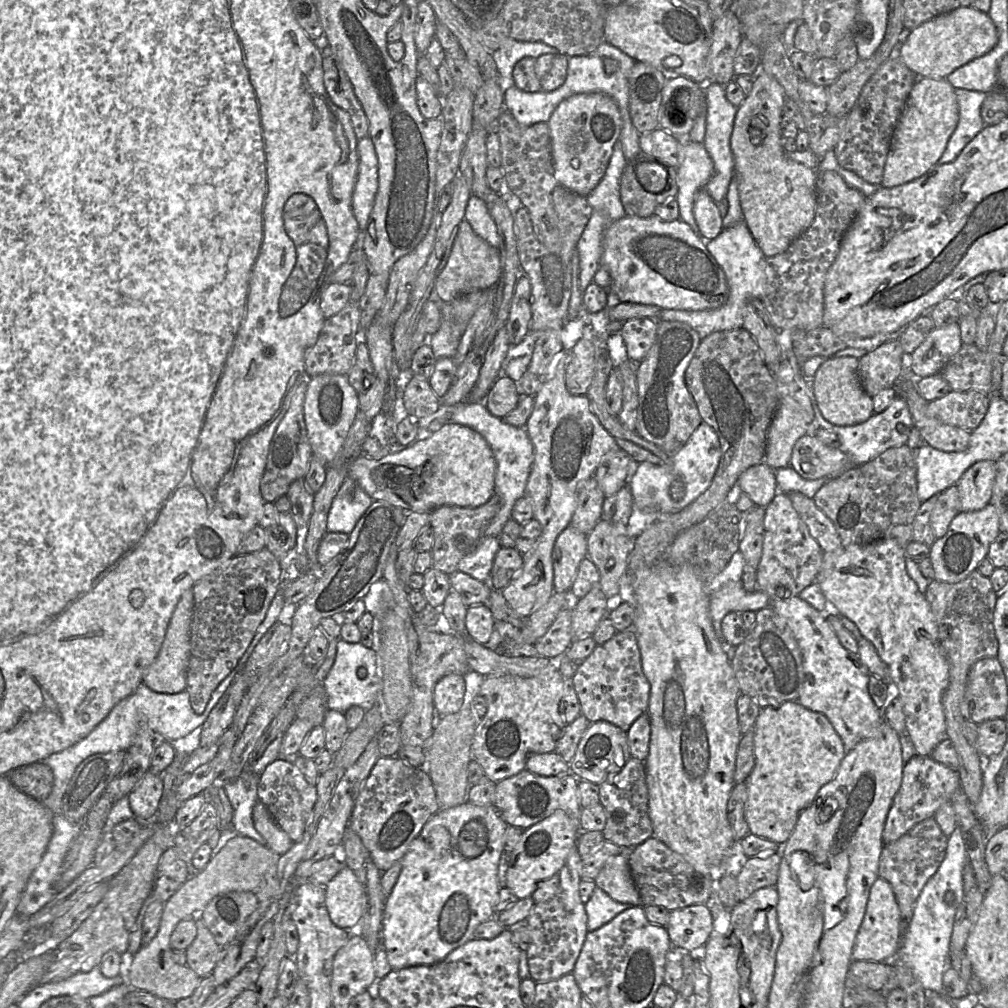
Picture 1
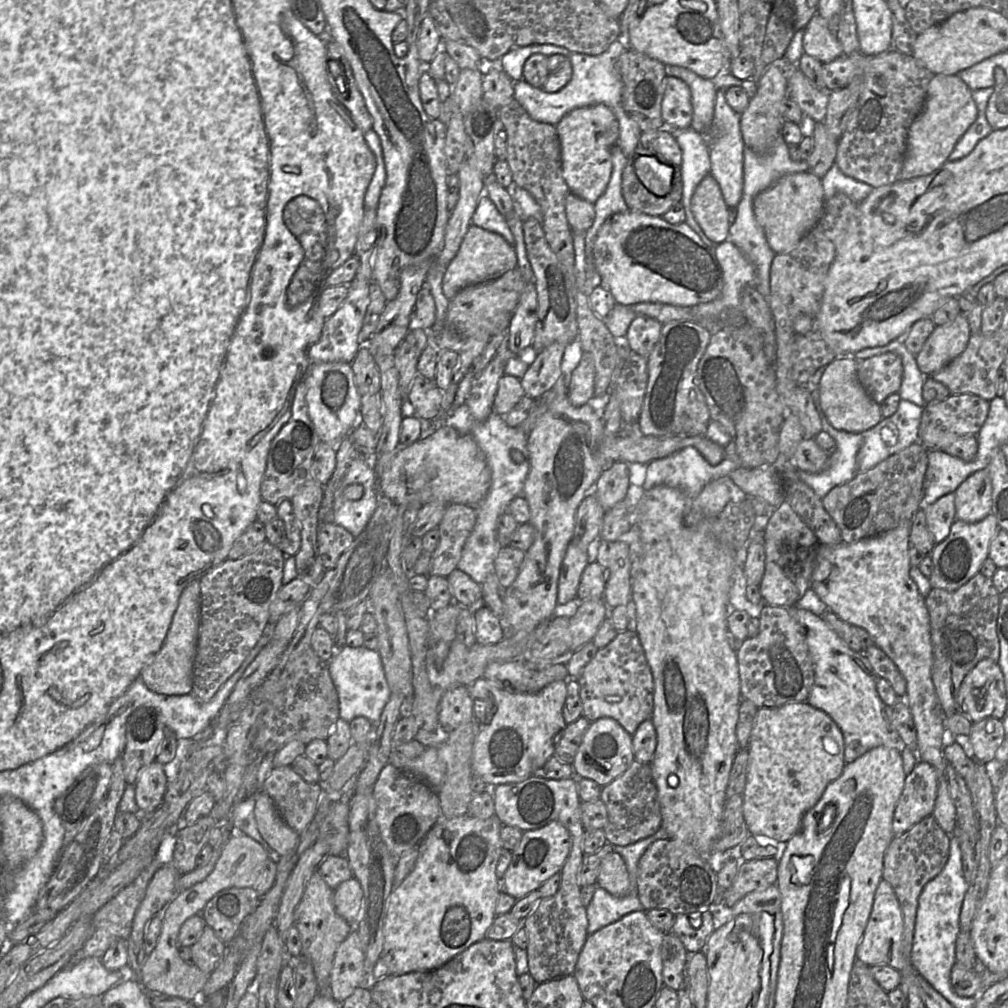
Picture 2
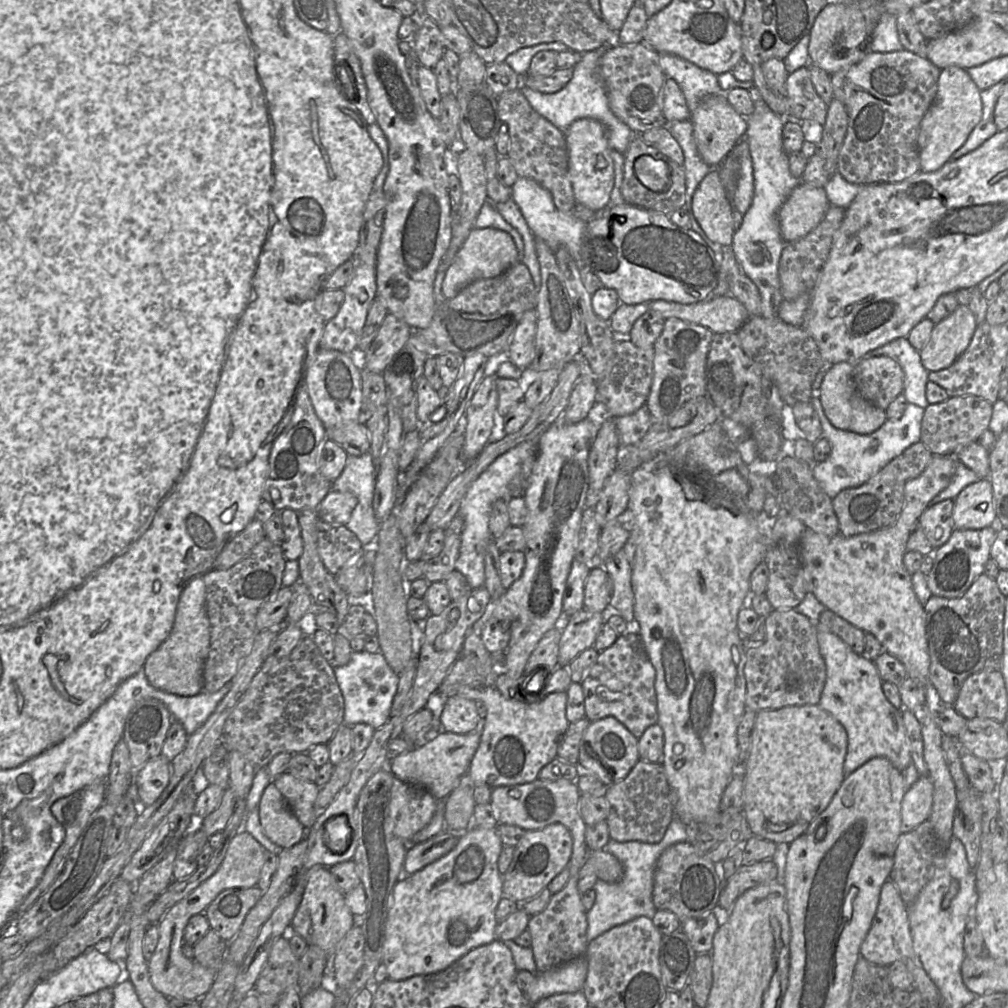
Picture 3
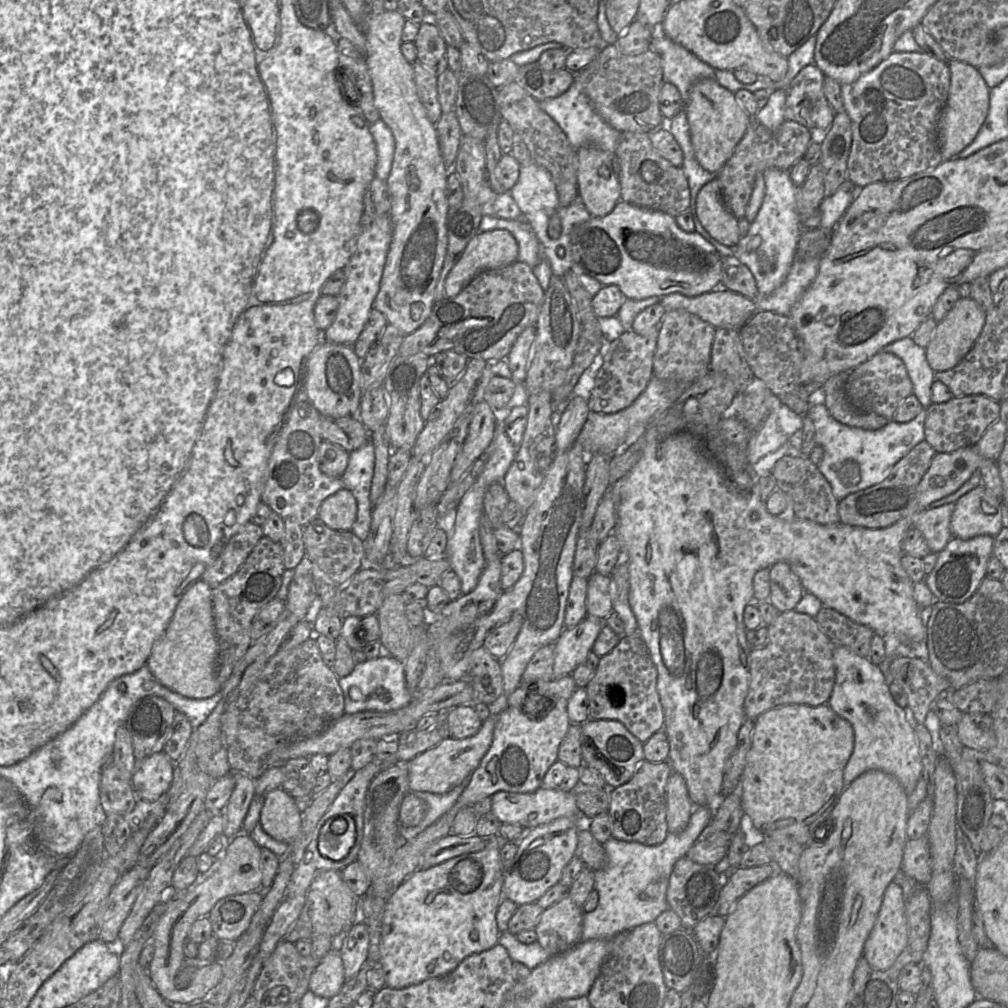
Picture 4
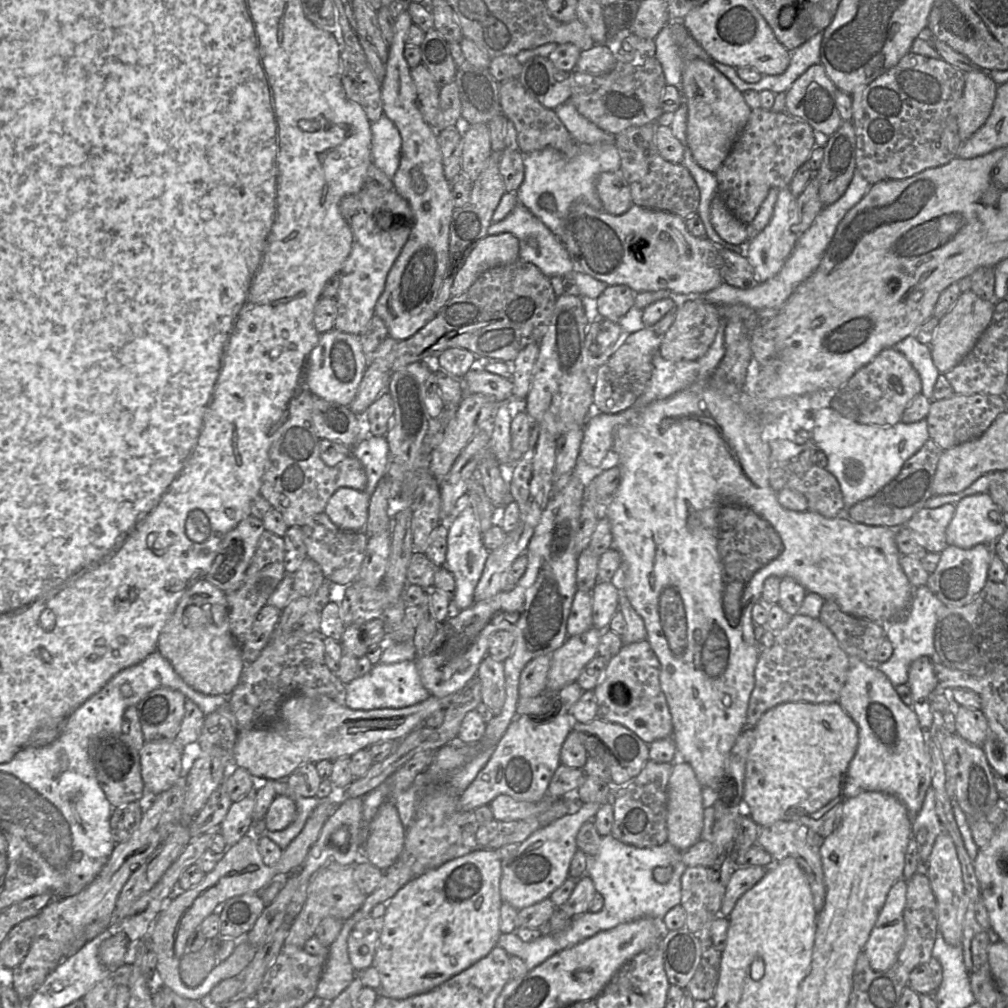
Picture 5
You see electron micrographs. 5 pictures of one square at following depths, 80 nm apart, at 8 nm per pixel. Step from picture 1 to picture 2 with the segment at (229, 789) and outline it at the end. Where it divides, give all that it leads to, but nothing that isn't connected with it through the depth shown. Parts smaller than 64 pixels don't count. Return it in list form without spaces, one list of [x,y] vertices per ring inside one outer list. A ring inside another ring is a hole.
[[[251,795],[232,808],[228,826],[236,833],[243,833],[258,842],[267,852],[268,857],[278,862],[279,855],[262,838],[256,824],[255,796]]]

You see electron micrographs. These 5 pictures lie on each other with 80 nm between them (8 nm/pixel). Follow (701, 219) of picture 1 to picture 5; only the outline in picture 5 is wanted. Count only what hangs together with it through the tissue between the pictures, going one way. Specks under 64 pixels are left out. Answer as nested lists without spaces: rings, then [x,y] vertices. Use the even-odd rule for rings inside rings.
[[[720,195],[710,204],[710,221],[717,234],[727,243],[740,245],[746,240],[746,224],[727,208]]]

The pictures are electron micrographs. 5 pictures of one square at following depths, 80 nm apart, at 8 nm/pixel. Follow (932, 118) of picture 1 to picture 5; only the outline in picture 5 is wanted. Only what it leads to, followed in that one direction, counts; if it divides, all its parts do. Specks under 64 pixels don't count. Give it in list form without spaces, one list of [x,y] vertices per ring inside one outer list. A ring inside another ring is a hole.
[[[976,69],[965,72],[963,107],[958,119],[961,140],[968,140],[988,119],[998,85],[988,72]]]

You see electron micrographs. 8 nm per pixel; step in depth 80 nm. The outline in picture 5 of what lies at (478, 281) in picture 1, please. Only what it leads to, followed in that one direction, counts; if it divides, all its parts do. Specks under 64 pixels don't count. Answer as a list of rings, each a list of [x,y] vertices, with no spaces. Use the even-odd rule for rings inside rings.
[[[511,233],[488,235],[481,239],[457,271],[451,286],[452,297],[466,292],[486,270],[519,259],[519,241]]]

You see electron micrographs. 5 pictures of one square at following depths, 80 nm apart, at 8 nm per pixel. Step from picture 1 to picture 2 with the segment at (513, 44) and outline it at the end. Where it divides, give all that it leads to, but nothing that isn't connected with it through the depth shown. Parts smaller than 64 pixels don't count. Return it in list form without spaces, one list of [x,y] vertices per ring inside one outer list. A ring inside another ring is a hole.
[[[533,44],[524,47],[518,47],[508,51],[500,58],[502,69],[514,81],[523,80],[523,66],[525,61],[533,54],[544,54],[550,56],[552,54],[561,54],[570,57],[574,52],[568,49],[552,44]]]

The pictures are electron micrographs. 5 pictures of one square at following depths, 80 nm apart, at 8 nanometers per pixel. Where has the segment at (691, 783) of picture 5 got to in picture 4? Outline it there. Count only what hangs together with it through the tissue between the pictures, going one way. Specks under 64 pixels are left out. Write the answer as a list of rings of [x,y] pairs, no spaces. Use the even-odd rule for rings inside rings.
[[[672,771],[666,785],[666,819],[668,832],[680,833],[688,825],[695,806],[690,800],[685,779]]]

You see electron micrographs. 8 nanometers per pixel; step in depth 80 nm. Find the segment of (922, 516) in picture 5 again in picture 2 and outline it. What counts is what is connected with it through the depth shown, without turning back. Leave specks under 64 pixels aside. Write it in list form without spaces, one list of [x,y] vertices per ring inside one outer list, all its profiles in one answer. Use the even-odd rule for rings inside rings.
[[[955,493],[940,497],[925,508],[927,525],[936,544],[944,541],[956,520]]]

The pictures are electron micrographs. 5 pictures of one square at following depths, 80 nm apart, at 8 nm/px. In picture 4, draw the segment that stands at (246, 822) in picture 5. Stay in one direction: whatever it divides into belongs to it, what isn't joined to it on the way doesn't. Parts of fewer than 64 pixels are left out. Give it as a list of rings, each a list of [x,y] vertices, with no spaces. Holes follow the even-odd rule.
[[[230,771],[235,779],[235,786],[224,808],[224,827],[222,834],[231,839],[243,832],[243,822],[249,806],[255,796],[256,779],[246,774]]]

